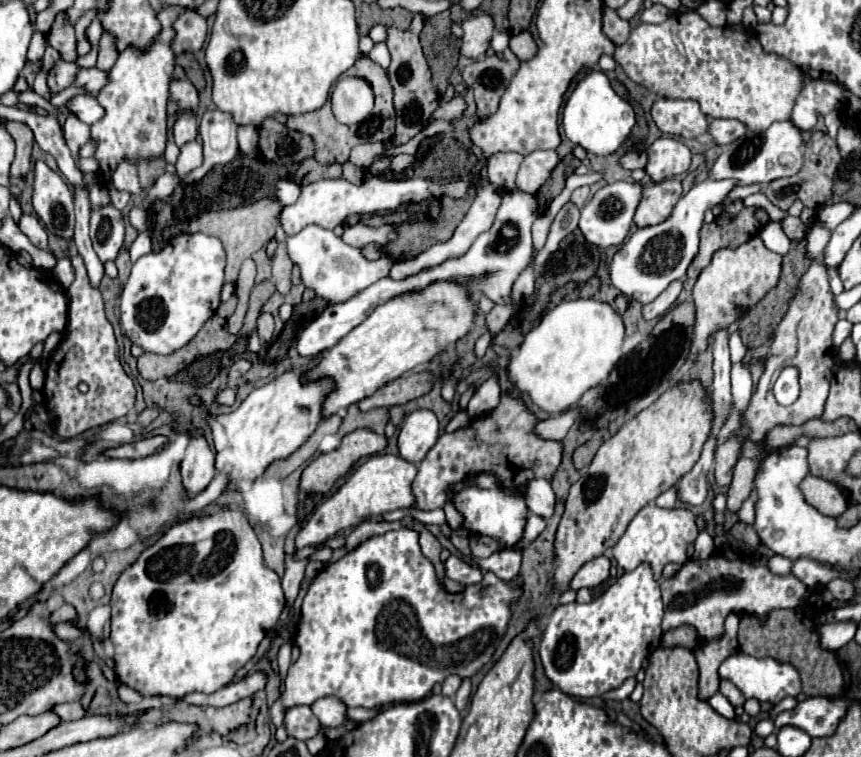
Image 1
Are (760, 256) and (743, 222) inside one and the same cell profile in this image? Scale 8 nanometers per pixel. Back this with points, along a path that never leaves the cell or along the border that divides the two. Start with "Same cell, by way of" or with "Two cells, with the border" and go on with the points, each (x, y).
Two cells, with the border (705, 267), (710, 263), (712, 255), (718, 249), (736, 248), (738, 245), (743, 245), (746, 241), (752, 239), (752, 237), (759, 235)

